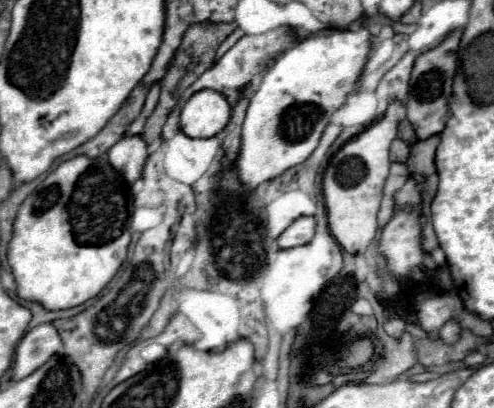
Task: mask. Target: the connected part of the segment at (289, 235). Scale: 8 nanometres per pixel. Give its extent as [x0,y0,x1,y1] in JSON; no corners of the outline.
[277,216,315,248]

